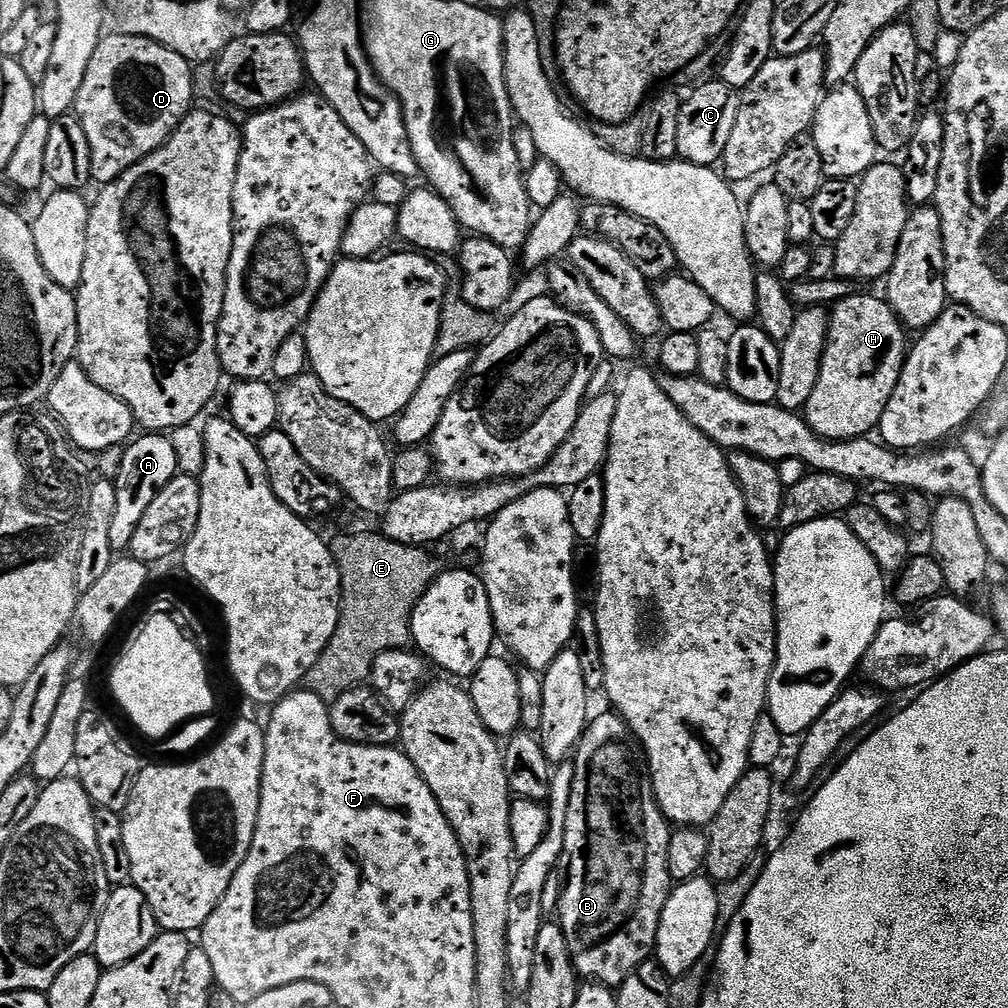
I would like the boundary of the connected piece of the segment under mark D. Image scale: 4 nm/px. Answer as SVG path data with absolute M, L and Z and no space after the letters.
M117 34L105 35L101 39L98 50L94 50L94 58L90 58L90 66L86 66L86 78L82 78L82 90L74 109L90 144L92 180L97 185L103 186L118 179L127 168L146 159L155 148L164 145L164 141L190 111L191 70L193 69L187 60L156 41Z

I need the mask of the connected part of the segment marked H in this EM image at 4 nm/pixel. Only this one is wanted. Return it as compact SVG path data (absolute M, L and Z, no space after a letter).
M857 294L846 298L845 300L837 300L834 307L830 312L830 319L828 321L828 341L826 342L826 350L824 351L824 357L822 358L822 366L820 367L820 373L818 374L818 386L814 386L814 394L810 394L810 402L802 410L803 415L806 417L809 426L812 431L825 442L831 442L834 440L859 440L867 437L868 432L871 430L879 429L880 419L882 414L886 410L886 402L890 402L890 394L894 394L894 390L898 386L898 378L902 374L904 369L904 361L908 359L910 351L910 336L906 331L904 323L902 323L898 317L896 317L896 311L888 304L887 299L881 298L880 300L876 296L863 296L863 294Z

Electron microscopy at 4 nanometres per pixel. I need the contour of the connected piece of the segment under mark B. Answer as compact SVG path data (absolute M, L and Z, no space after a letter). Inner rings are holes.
M607 710L600 717L593 719L585 730L580 740L580 747L574 753L576 777L574 778L574 790L570 794L570 810L566 814L566 838L564 839L564 860L568 864L568 872L563 877L563 891L560 893L558 907L558 923L565 934L567 946L571 954L572 963L576 973L583 979L603 984L605 987L618 988L622 981L634 972L640 964L651 959L655 951L656 935L660 925L660 915L668 901L670 881L668 879L668 843L672 837L670 821L664 817L662 810L656 801L652 774L648 770L648 761L641 748L639 740L630 730L630 726L615 711Z

